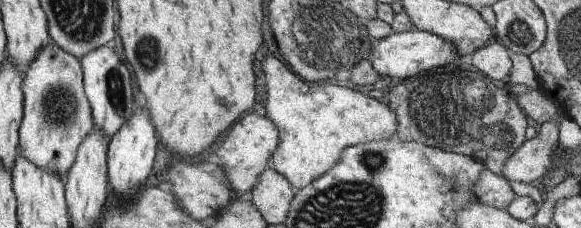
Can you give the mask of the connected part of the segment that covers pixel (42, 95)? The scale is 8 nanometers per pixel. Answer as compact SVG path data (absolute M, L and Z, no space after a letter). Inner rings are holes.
M49 41L39 50L31 64L28 64L23 75L22 91L24 99L22 126L19 127L20 153L31 161L33 166L53 173L63 181L68 168L73 164L79 143L93 130L89 103L82 87L80 62Z

